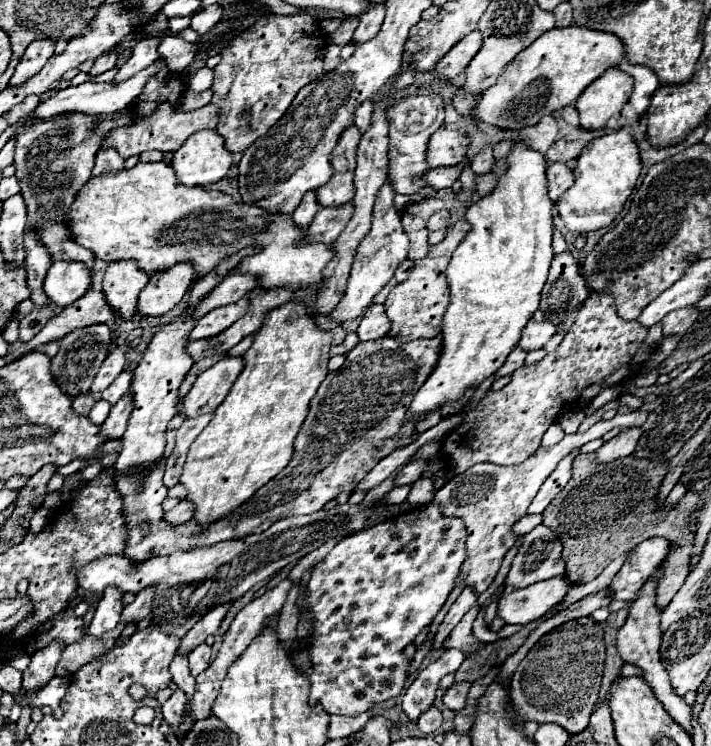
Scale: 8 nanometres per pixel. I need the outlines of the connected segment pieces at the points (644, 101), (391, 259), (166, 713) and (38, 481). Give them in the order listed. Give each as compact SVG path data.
M621 58L619 62L619 68L625 70L627 74L631 74L635 78L635 88L633 88L633 94L629 98L629 104L643 116L643 112L647 110L649 102L651 102L651 94L659 88L659 78L655 76L655 72L647 66L635 66L629 62L629 58Z
M385 180L385 184L379 188L379 194L377 194L377 200L375 200L371 232L359 244L357 254L355 254L355 262L353 262L353 268L351 268L351 276L347 280L347 290L345 290L341 302L337 304L337 308L331 312L331 318L337 320L337 322L357 318L373 302L375 294L379 294L379 290L393 278L395 268L407 258L409 238L403 232L401 214L395 208L393 198L395 198L395 190L391 186L391 180Z
M175 690L173 696L163 704L163 720L171 726L171 730L175 730L177 724L181 724L185 702L187 702L187 696L183 694L183 690Z
M47 464L29 478L27 486L19 492L19 496L15 500L15 512L11 514L7 524L11 522L11 524L15 524L19 528L29 530L29 520L35 514L35 510L41 508L43 498L47 494L47 482L49 482L49 478L53 474L55 474L55 466Z

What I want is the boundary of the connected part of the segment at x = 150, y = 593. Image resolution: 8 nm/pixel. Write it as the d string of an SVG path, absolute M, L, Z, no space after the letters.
M145 586L137 598L123 608L123 614L121 614L121 620L125 624L129 622L135 622L135 620L141 620L145 618L149 612L151 612L151 606L153 606L153 596L155 596L155 586Z

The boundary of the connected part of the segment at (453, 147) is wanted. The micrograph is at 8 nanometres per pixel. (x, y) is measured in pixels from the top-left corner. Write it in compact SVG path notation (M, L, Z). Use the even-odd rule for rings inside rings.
M439 128L427 148L427 162L431 166L457 166L463 164L467 158L467 148L471 140L467 134L457 132L457 130L447 130Z

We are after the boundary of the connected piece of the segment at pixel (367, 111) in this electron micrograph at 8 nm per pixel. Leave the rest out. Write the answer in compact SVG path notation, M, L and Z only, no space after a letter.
M367 100L367 102L363 102L363 104L359 104L359 106L355 108L355 112L353 112L353 122L355 122L355 126L361 130L361 134L367 132L369 124L371 124L371 114L373 114L373 102L371 102L371 100Z

